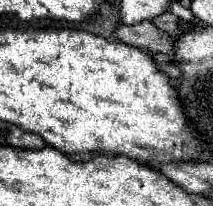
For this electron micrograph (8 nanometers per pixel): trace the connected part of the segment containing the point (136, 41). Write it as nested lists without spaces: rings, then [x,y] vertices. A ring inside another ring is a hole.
[[[139,22],[135,26],[119,26],[115,30],[115,38],[129,46],[137,46],[141,50],[151,50],[171,54],[173,52],[173,40],[171,36],[163,34],[159,28],[155,28],[151,22]]]

